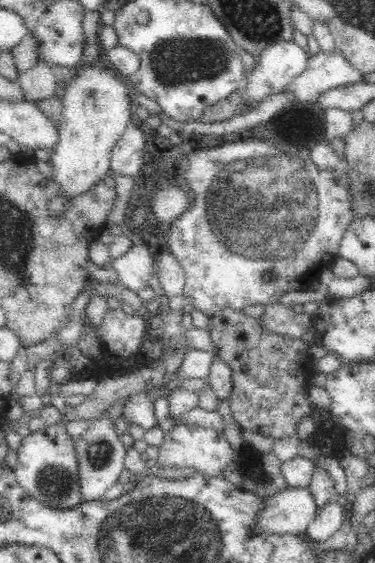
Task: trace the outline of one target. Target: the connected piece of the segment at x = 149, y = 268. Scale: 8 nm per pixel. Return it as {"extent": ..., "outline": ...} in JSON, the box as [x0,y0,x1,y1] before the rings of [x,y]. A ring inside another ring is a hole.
{"extent":[113,240,156,294],"outline":[[[142,240],[113,262],[113,269],[119,275],[120,283],[128,291],[139,294],[149,287],[152,274],[156,273],[154,257]]]}

